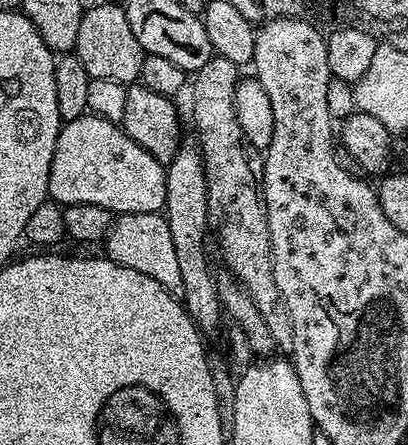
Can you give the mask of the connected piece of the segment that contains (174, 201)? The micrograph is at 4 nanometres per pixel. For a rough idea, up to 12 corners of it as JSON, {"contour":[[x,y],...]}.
{"contour":[[197,136],[165,166],[164,216],[203,334],[224,321],[206,258],[208,195]]}

